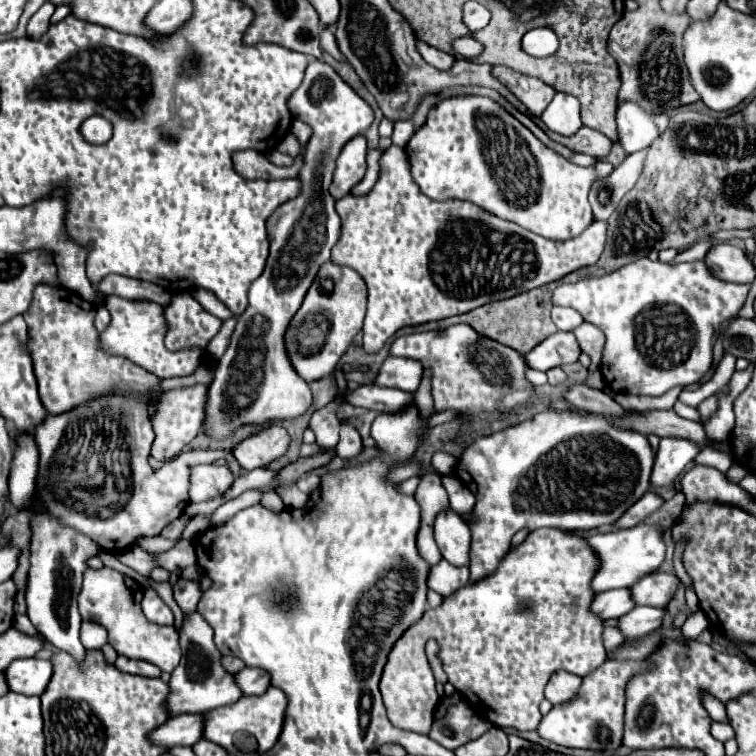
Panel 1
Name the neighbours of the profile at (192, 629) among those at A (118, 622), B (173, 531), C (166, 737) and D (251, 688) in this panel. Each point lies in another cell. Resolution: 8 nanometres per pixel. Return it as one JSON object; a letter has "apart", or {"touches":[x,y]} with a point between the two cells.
{"A":{"touches":[180,652]},"B":"apart","C":{"touches":[185,713]},"D":{"touches":[237,685]}}

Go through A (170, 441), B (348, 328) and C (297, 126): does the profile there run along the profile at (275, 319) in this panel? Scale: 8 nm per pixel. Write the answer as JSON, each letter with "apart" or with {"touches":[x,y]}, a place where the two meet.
{"A":{"touches":[204,410]},"B":{"touches":[288,324]},"C":{"touches":[309,126]}}

